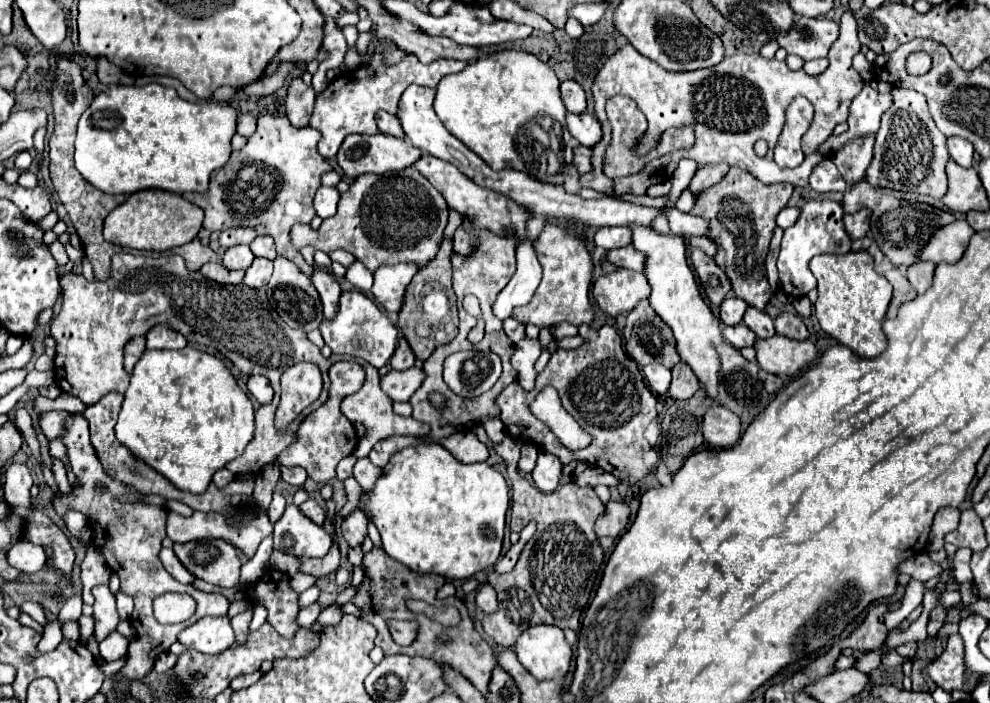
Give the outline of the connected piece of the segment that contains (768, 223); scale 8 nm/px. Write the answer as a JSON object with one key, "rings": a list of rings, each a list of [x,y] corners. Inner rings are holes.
{"rings":[[[730,168],[726,178],[708,192],[700,194],[694,208],[690,210],[690,214],[704,218],[712,226],[708,238],[712,238],[718,246],[714,260],[728,274],[734,294],[746,300],[748,306],[760,310],[764,310],[774,294],[766,278],[764,260],[772,232],[776,228],[776,216],[786,206],[792,190],[794,188],[788,184],[762,184],[760,180],[752,178],[752,174],[742,172],[740,168]]]}

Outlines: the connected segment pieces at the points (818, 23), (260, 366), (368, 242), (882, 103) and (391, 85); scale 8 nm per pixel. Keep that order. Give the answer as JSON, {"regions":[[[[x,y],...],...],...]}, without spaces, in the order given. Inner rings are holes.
{"regions":[[[[796,16],[792,28],[778,34],[778,44],[788,54],[796,54],[802,60],[824,58],[836,40],[838,24],[824,16],[820,18]]],[[[120,252],[112,256],[112,272],[108,276],[108,280],[100,282],[88,282],[82,274],[62,274],[60,276],[60,288],[62,288],[62,310],[60,314],[52,320],[50,324],[50,336],[56,340],[56,356],[54,356],[54,380],[56,384],[64,390],[70,392],[74,396],[78,396],[84,404],[92,404],[98,402],[104,394],[116,390],[120,394],[126,392],[128,382],[130,382],[130,374],[124,370],[122,364],[122,350],[124,344],[135,336],[144,336],[146,332],[158,324],[170,324],[176,332],[184,334],[190,346],[198,346],[204,350],[214,350],[218,354],[222,354],[224,358],[228,358],[234,366],[238,366],[244,374],[262,374],[272,382],[274,388],[274,400],[266,406],[260,406],[256,410],[256,430],[254,430],[254,438],[250,440],[250,444],[246,446],[244,454],[232,462],[226,464],[228,470],[232,470],[232,474],[242,476],[242,474],[260,474],[260,470],[270,464],[272,460],[276,460],[280,456],[280,452],[295,442],[298,424],[312,412],[316,410],[320,404],[324,404],[328,400],[328,388],[330,388],[330,378],[328,378],[328,368],[336,362],[336,360],[350,360],[348,356],[338,356],[332,354],[330,358],[324,358],[320,354],[320,348],[314,346],[312,342],[308,342],[306,332],[298,330],[298,328],[288,328],[280,316],[272,310],[264,288],[250,288],[246,284],[218,284],[212,282],[208,278],[204,278],[200,272],[190,272],[184,264],[184,260],[176,254],[172,256],[158,256],[158,254],[128,254],[128,252]],[[296,362],[312,362],[316,366],[320,366],[322,370],[322,378],[324,378],[324,390],[320,394],[320,398],[316,400],[316,404],[312,404],[310,408],[306,408],[298,414],[298,418],[288,426],[288,430],[276,430],[274,426],[274,414],[278,408],[278,384],[280,384],[280,374],[296,364]]],[[[414,166],[400,170],[400,172],[386,172],[386,174],[362,174],[350,184],[350,190],[340,196],[336,216],[322,222],[320,230],[312,230],[308,224],[296,224],[292,228],[292,242],[300,250],[304,246],[314,246],[322,252],[332,250],[348,250],[360,260],[368,270],[376,270],[382,264],[398,264],[398,262],[416,262],[418,266],[426,266],[438,252],[444,228],[448,222],[448,206],[440,192],[424,178]]],[[[864,84],[862,92],[852,100],[850,114],[848,114],[848,132],[842,136],[830,136],[828,142],[822,146],[824,154],[834,154],[842,144],[856,136],[874,134],[880,128],[882,114],[892,106],[892,94],[880,94],[870,84]]],[[[374,52],[372,62],[366,66],[366,70],[356,70],[354,74],[340,74],[336,80],[332,80],[328,84],[328,88],[322,94],[316,96],[310,126],[322,134],[322,138],[318,142],[318,152],[326,160],[332,160],[348,134],[376,134],[378,132],[378,126],[374,120],[376,112],[386,110],[390,114],[396,114],[398,100],[410,84],[436,88],[444,76],[460,72],[466,66],[468,66],[468,62],[444,60],[444,58],[436,60],[432,64],[422,64],[416,56],[408,54],[400,64],[388,68],[382,64],[382,54]]]]}

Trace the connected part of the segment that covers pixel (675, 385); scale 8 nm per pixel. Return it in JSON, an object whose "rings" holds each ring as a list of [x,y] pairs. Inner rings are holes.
{"rings":[[[678,362],[674,368],[672,368],[672,384],[670,384],[670,390],[668,394],[676,400],[686,400],[690,398],[696,390],[700,388],[700,382],[698,378],[694,376],[694,372],[690,370],[690,366],[686,362]]]}

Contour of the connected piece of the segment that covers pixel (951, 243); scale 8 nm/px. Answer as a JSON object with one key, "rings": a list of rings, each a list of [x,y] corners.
{"rings":[[[954,220],[952,224],[940,226],[928,242],[920,248],[918,258],[930,260],[934,264],[940,262],[958,262],[970,242],[974,230],[968,226],[966,220]]]}

